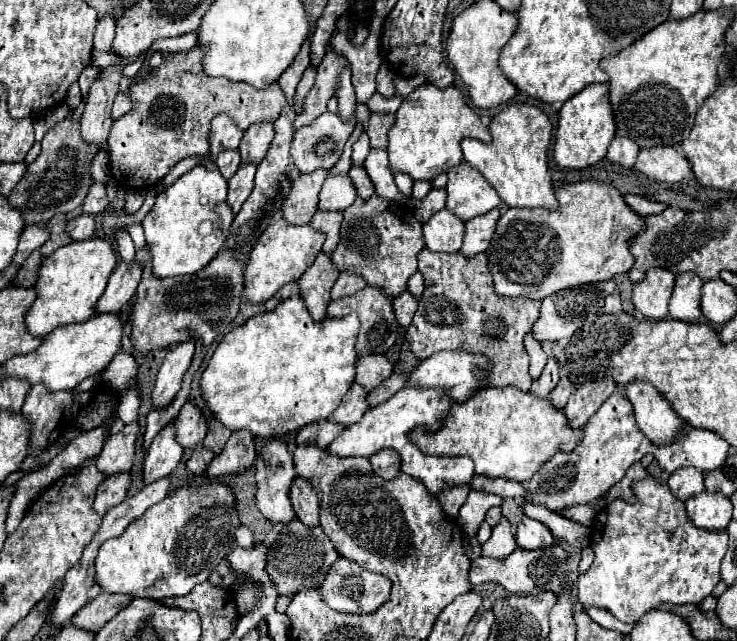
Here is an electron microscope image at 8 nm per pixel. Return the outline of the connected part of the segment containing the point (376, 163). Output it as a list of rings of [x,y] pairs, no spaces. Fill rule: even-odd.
[[[370,149],[368,157],[364,161],[364,167],[376,187],[376,195],[382,195],[382,199],[390,199],[396,201],[400,205],[406,205],[410,199],[406,195],[402,195],[394,183],[394,173],[390,169],[388,163],[388,153],[386,151],[378,151],[378,149]]]

